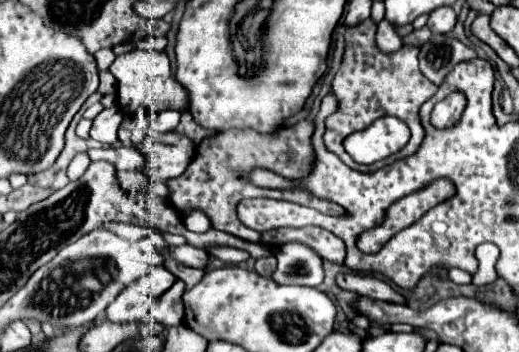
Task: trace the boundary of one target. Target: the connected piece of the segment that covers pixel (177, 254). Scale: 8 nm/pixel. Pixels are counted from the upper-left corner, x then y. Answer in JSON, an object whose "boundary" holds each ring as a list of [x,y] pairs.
{"boundary":[[[182,245],[182,247],[172,247],[170,249],[172,257],[180,263],[186,263],[190,267],[196,267],[196,269],[206,269],[208,265],[208,253],[204,249],[198,249],[198,247],[192,247],[192,245]]]}

